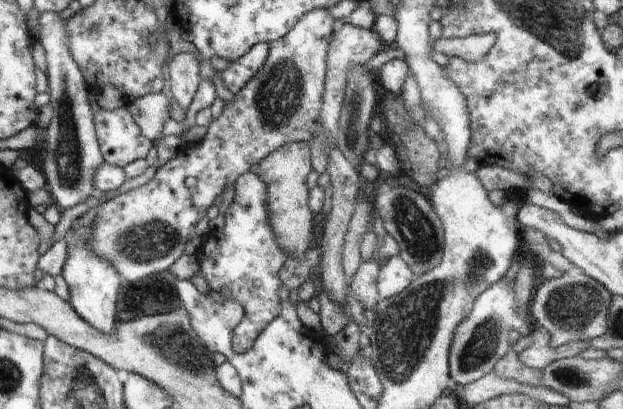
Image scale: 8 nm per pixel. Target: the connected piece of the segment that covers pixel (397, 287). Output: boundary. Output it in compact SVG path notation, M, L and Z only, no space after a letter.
M399 253L383 261L378 274L376 282L381 300L398 295L415 279L413 271Z

